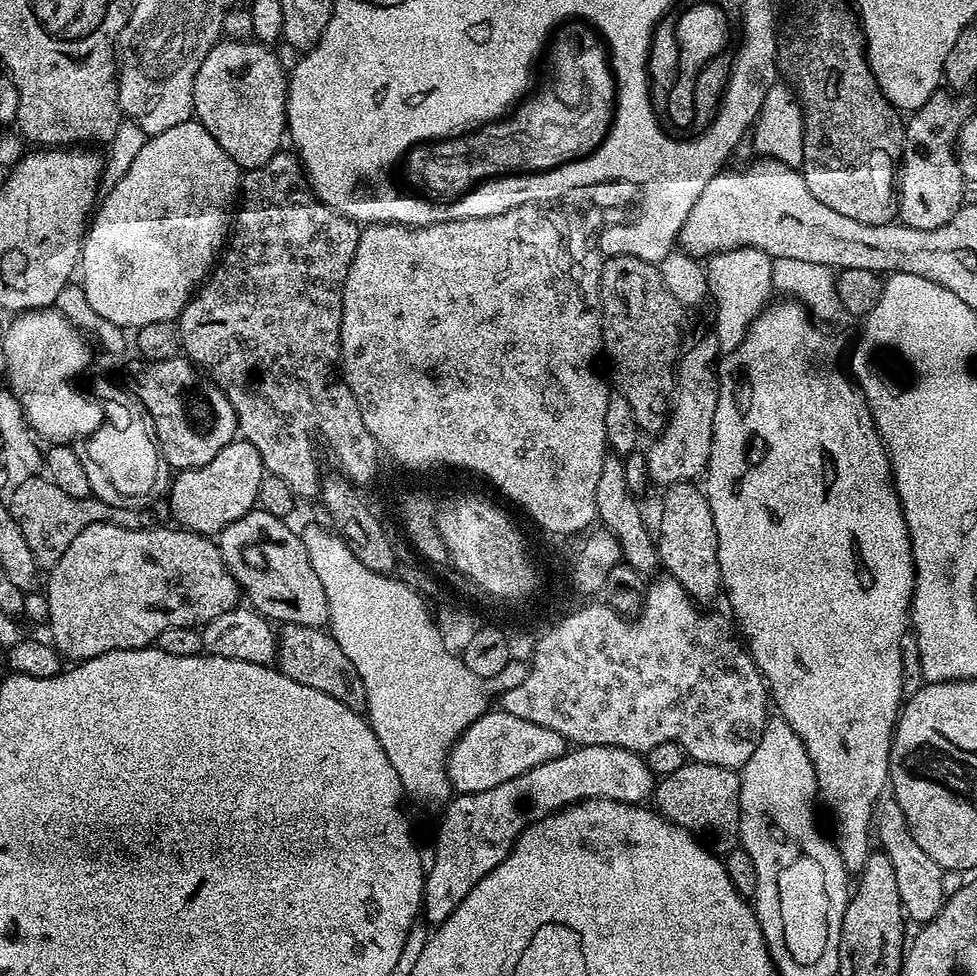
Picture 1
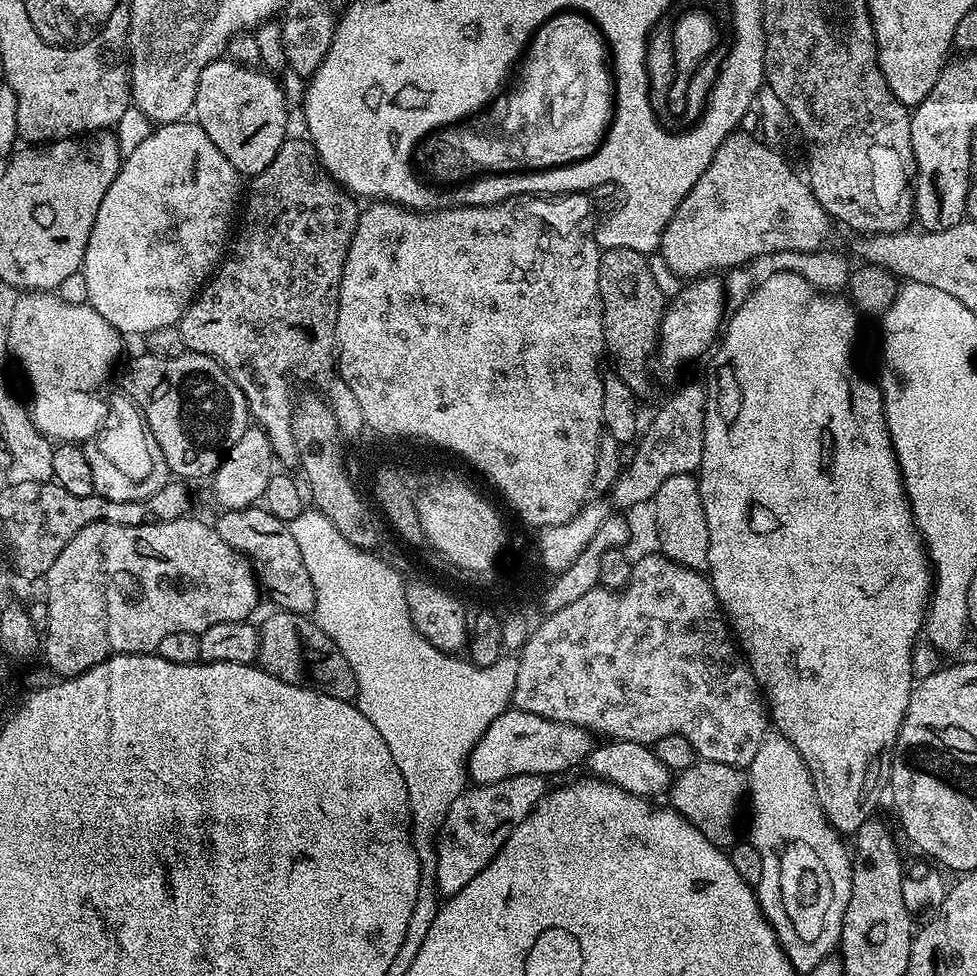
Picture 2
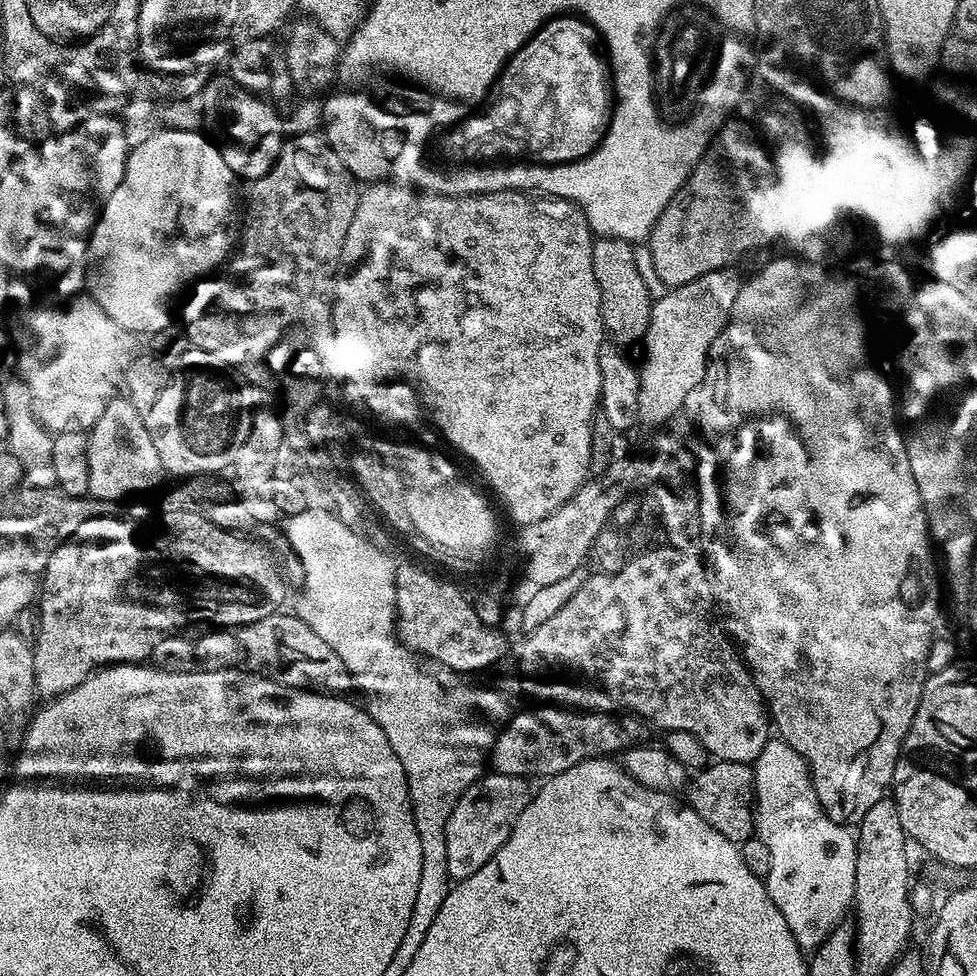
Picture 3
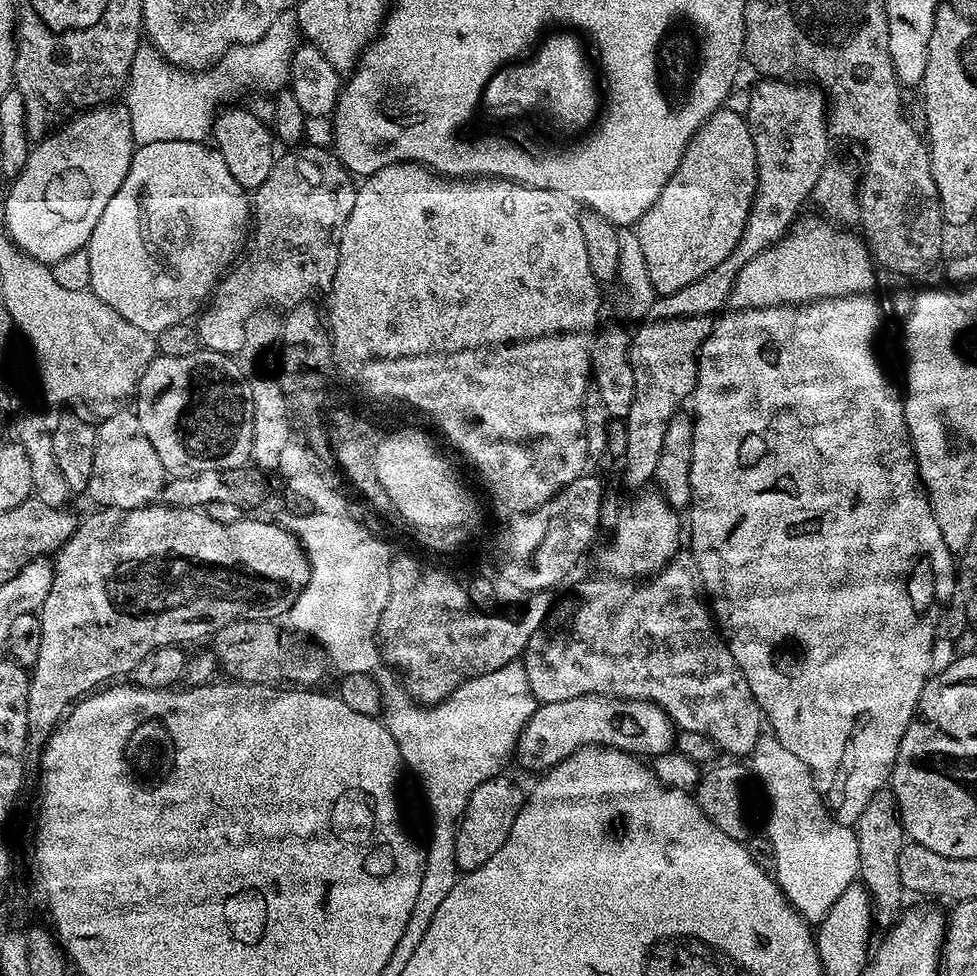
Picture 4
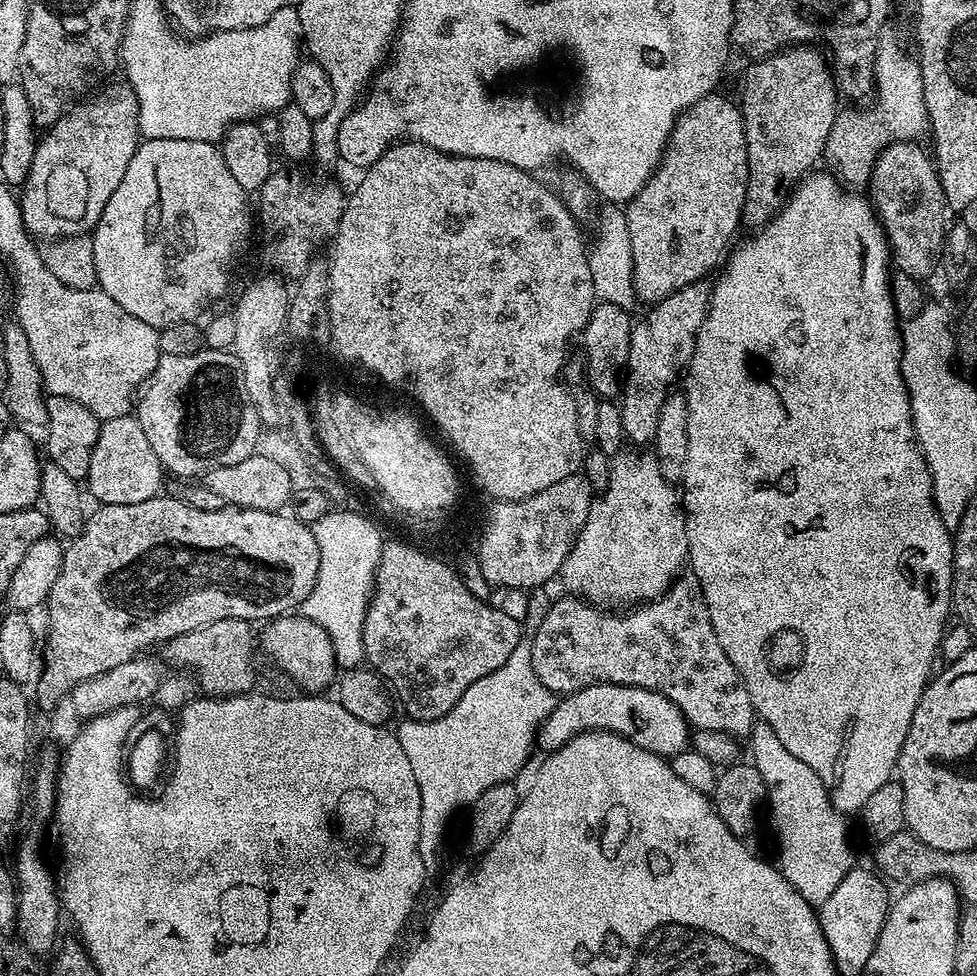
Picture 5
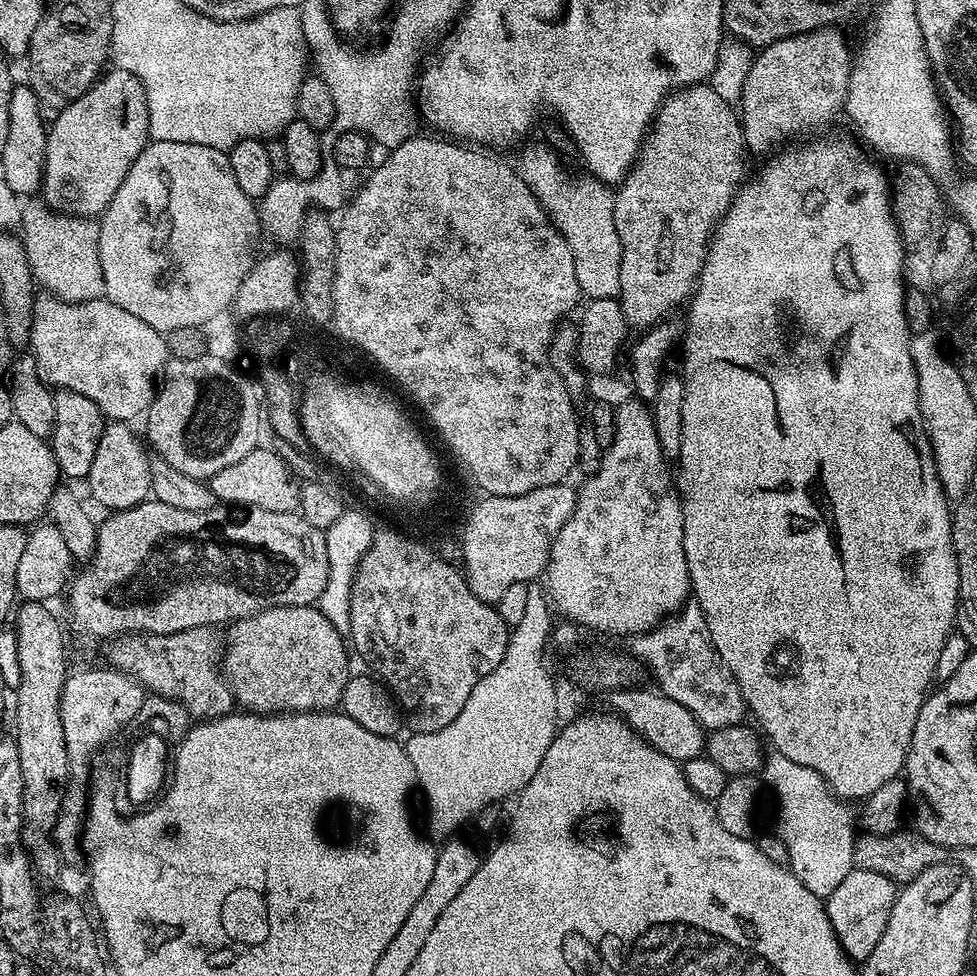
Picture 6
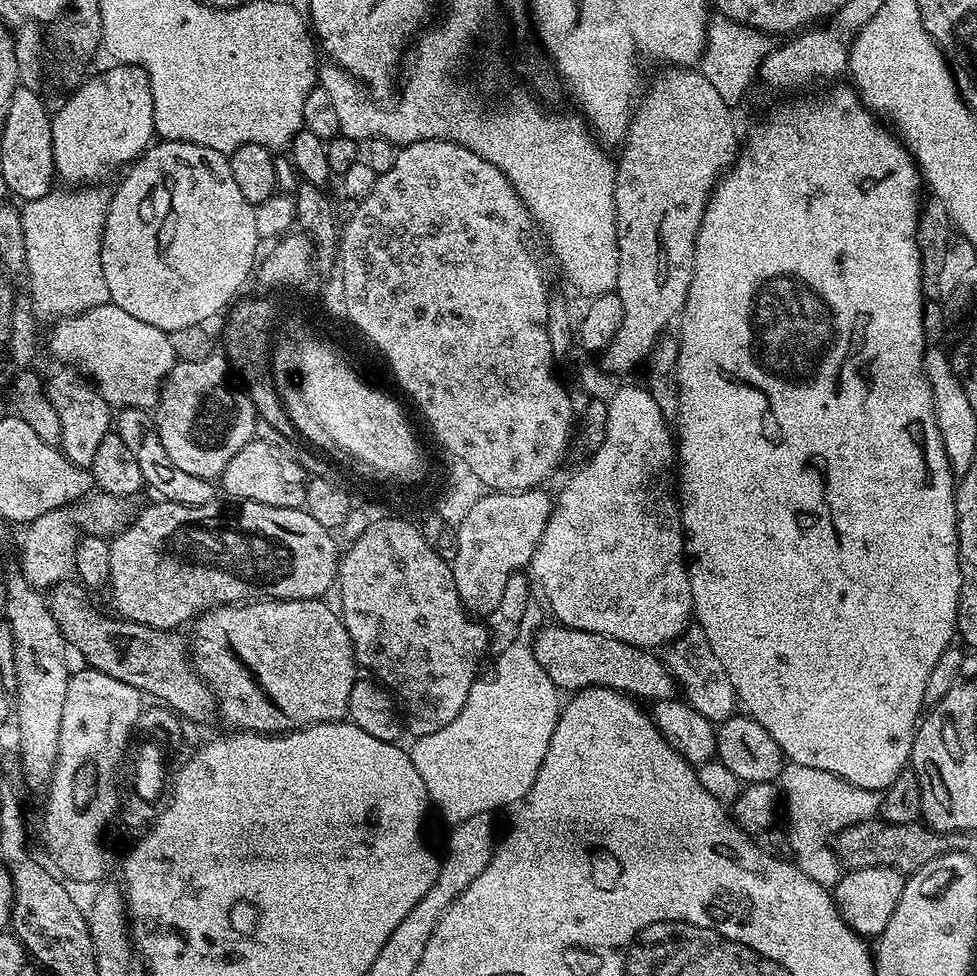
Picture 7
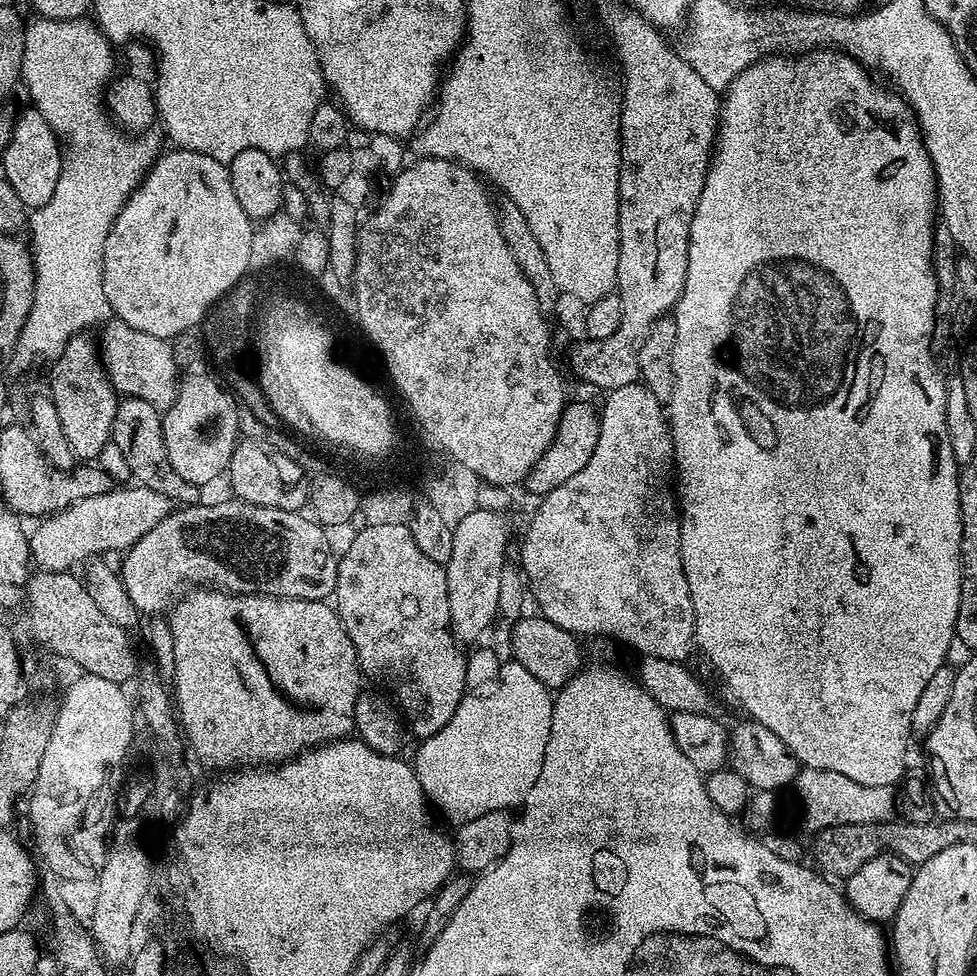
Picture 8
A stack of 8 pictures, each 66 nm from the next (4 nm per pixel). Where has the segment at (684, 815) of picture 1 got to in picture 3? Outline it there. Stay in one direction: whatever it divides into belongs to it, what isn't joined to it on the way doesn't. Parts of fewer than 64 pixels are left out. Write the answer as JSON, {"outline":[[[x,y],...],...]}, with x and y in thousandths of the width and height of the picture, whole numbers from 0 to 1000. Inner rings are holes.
{"outline":[[[733,779],[715,788],[702,807],[702,822],[719,838],[727,842],[735,855],[751,866],[758,866],[772,857],[772,787],[770,783]]]}

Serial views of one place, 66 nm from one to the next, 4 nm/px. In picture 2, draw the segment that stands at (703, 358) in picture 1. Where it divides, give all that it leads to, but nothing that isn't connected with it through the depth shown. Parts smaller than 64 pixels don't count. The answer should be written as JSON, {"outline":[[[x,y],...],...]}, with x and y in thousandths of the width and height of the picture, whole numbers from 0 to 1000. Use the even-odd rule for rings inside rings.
{"outline":[[[704,393],[701,398],[696,398],[676,419],[671,422],[671,431],[667,435],[660,438],[658,440],[657,446],[654,448],[653,454],[651,455],[651,464],[649,465],[649,471],[646,476],[640,478],[638,484],[635,485],[635,489],[628,494],[625,503],[624,509],[631,516],[640,516],[641,519],[647,520],[650,516],[659,516],[668,511],[673,502],[673,498],[678,498],[678,494],[682,494],[682,490],[690,490],[690,486],[702,486],[703,484],[711,485],[715,481],[716,474],[719,473],[719,461],[721,460],[721,412],[723,409],[723,402],[720,397],[716,398],[712,393]]]}

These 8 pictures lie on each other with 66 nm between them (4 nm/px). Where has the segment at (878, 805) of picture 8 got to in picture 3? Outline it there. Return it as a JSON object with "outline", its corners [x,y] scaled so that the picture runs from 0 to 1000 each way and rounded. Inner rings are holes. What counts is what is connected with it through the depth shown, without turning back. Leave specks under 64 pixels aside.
{"outline":[[[787,756],[780,773],[772,780],[772,852],[777,861],[784,863],[784,871],[788,871],[788,891],[784,899],[787,920],[800,941],[805,941],[805,949],[809,949],[820,972],[838,971],[865,940],[864,932],[873,929],[876,858],[865,845],[855,844],[845,834],[837,822],[827,782],[797,756]]]}

